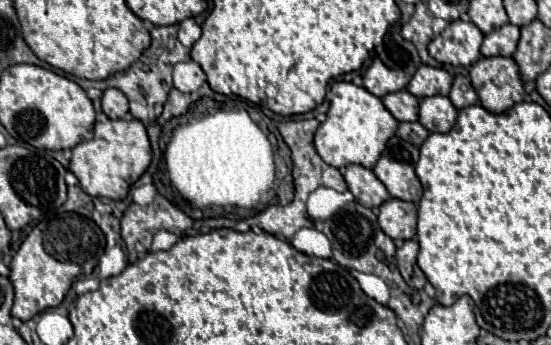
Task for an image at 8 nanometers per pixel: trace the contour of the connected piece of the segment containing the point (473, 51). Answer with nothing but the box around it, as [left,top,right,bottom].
[429,20,483,66]

